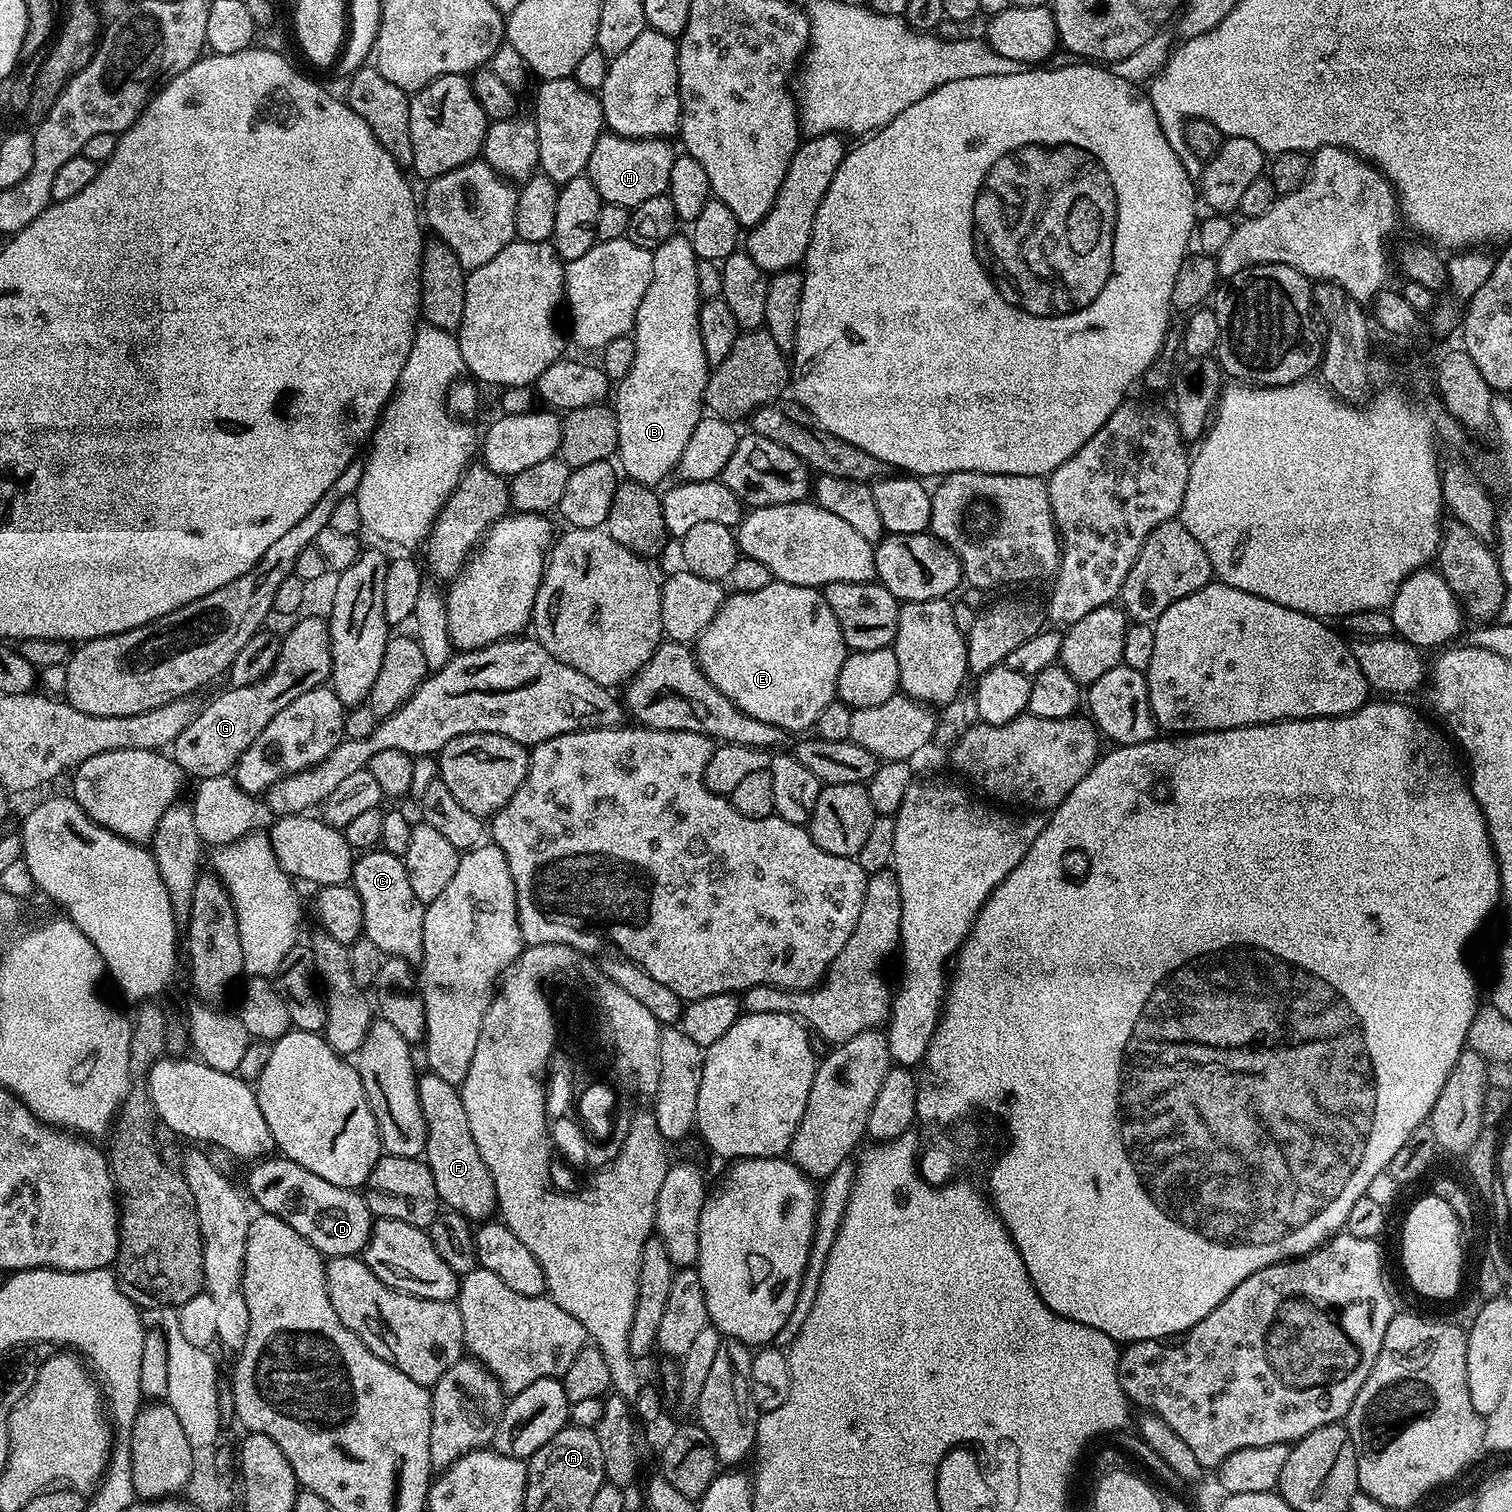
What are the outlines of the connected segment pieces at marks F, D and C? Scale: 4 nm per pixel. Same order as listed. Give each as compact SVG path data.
M428 1070L417 1079L418 1102L426 1122L426 1146L423 1159L434 1176L438 1198L445 1209L465 1216L469 1222L484 1222L497 1211L494 1178L474 1146L474 1134L470 1134L470 1122L466 1122L466 1106L462 1106L459 1087L445 1082Z
M280 1154L261 1158L249 1168L252 1169L248 1172L246 1192L254 1204L256 1199L261 1213L277 1216L286 1222L286 1226L294 1226L294 1230L298 1230L298 1234L302 1234L302 1238L313 1244L325 1258L363 1253L372 1233L374 1217L359 1191L334 1186L334 1182L310 1174L306 1166L298 1166L298 1162Z
M368 850L364 856L352 865L351 886L358 894L362 902L362 918L364 919L363 935L370 938L382 950L385 957L397 956L408 964L419 966L424 957L422 950L422 922L424 921L425 904L414 895L414 889L410 886L410 878L406 874L406 866L403 859L383 850Z

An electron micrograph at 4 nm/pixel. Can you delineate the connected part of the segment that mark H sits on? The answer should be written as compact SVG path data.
M611 130L601 134L594 142L586 169L586 175L590 182L594 182L594 190L598 190L601 201L631 210L646 202L646 198L665 195L670 182L670 170L674 170L677 158L677 153L672 152L668 144L671 143L664 138L635 140Z

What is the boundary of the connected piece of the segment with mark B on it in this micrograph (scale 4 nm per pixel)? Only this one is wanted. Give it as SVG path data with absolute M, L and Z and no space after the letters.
M677 234L670 237L666 242L662 242L662 246L652 249L652 257L654 258L654 274L650 274L650 286L646 290L646 298L642 298L642 306L638 306L638 314L636 315L636 327L634 329L634 339L636 342L636 349L634 350L634 366L630 366L630 374L626 374L626 378L622 381L619 381L617 390L615 389L614 398L616 394L616 404L614 403L614 411L616 413L616 421L618 422L618 446L616 447L618 453L618 461L620 460L619 467L622 469L624 467L623 475L627 477L629 481L636 481L640 484L649 485L649 486L659 486L658 484L662 483L668 475L673 475L674 469L679 465L682 454L686 450L686 446L690 442L690 434L694 434L694 426L698 426L698 422L702 419L702 413L705 411L706 405L704 403L704 391L708 385L708 377L710 375L710 365L708 359L706 358L706 350L702 350L702 334L700 333L700 327L698 326L698 314L700 313L700 305L702 303L702 297L700 291L698 290L698 266L696 265L696 255L694 254L694 246L692 245L691 239L687 235Z

